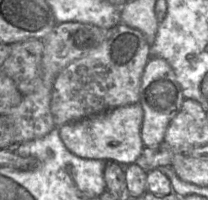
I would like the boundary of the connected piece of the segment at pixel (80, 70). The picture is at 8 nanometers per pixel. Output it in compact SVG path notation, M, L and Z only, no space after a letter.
M123 23L104 30L104 39L95 49L71 62L57 76L50 103L55 126L139 103L141 78L150 57L150 46L139 30Z

